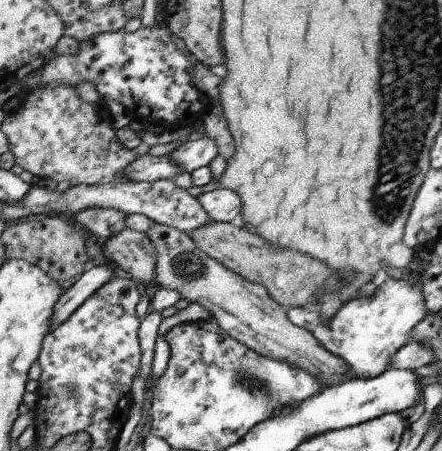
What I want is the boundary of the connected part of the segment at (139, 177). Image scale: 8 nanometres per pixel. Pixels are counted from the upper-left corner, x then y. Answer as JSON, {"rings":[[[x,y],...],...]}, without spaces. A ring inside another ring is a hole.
{"rings":[[[146,154],[138,156],[123,171],[126,180],[137,182],[151,182],[164,178],[175,178],[180,174],[177,166],[164,156]]]}

